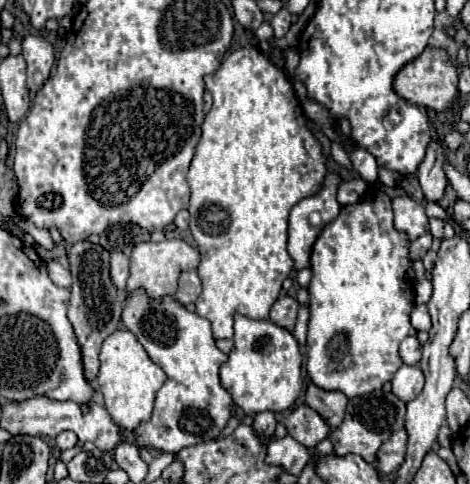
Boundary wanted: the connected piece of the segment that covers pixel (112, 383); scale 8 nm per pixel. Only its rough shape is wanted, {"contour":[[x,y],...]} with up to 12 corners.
{"contour":[[112,332],[100,352],[98,390],[112,420],[150,420],[164,370],[138,338]]}

